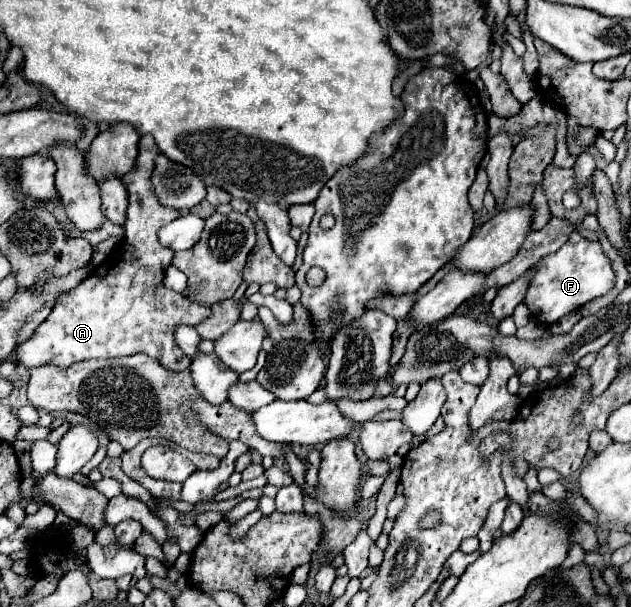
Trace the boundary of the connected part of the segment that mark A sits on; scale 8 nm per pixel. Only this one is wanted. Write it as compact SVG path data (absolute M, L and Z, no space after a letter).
M150 134L140 136L136 164L122 178L122 182L128 190L128 200L130 200L128 218L124 224L124 230L126 230L124 240L114 248L112 254L108 254L108 258L98 268L94 268L94 272L84 282L80 282L76 288L72 288L70 292L66 292L58 298L50 316L36 328L34 336L30 338L30 348L18 344L18 348L16 348L18 364L22 364L26 368L36 368L36 366L44 366L44 364L54 364L54 366L66 368L66 366L70 366L74 362L82 362L82 360L130 356L130 354L142 352L142 354L148 354L150 358L158 360L164 368L174 370L174 372L186 370L190 366L192 360L174 342L174 330L182 324L186 324L186 326L200 324L204 318L210 316L210 306L194 304L184 294L178 294L178 292L166 288L162 282L164 270L170 266L174 252L170 252L168 248L162 248L156 232L162 226L166 226L168 222L176 220L180 214L178 214L178 210L164 208L162 204L158 204L158 198L154 196L150 176L154 170L154 158L158 154L160 154L160 150L158 150L154 138Z

